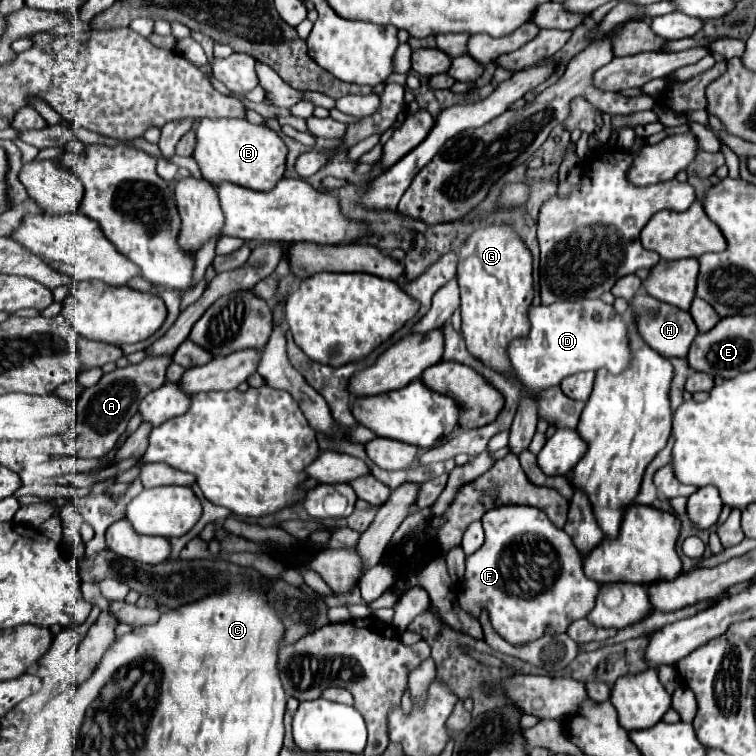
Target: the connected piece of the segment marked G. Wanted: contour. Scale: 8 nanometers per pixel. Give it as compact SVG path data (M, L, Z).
M490 224L482 230L472 232L458 250L458 286L460 286L460 310L462 310L462 336L466 340L468 350L478 356L486 366L512 374L512 366L506 354L506 346L510 340L526 336L530 330L530 322L526 318L526 310L532 304L532 254L516 234L510 224Z

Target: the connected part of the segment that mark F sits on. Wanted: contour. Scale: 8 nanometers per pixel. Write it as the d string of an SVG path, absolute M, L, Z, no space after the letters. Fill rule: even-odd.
M500 506L482 518L486 540L480 550L466 558L466 574L464 586L458 594L458 602L462 608L478 616L480 608L488 608L490 622L494 630L510 644L532 642L542 636L554 636L566 632L568 624L578 618L584 618L590 608L594 608L594 600L598 596L600 584L586 578L582 570L582 554L574 546L572 538L564 534L564 530L550 524L548 516L532 506Z

